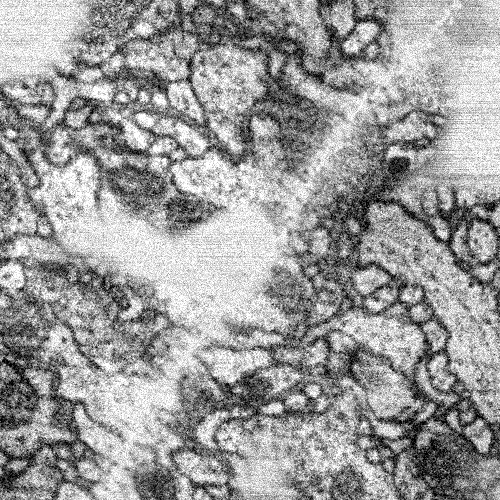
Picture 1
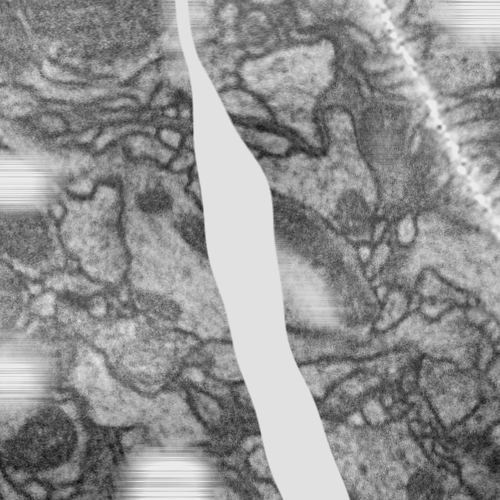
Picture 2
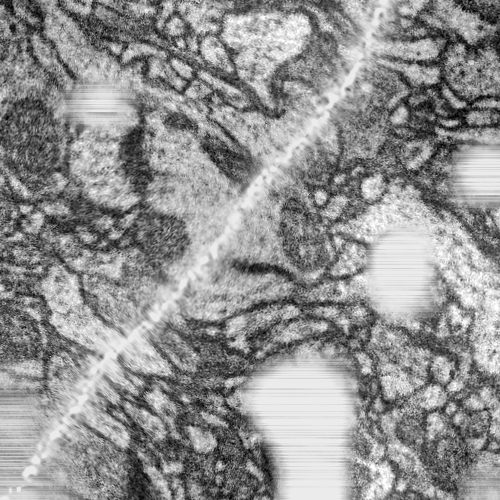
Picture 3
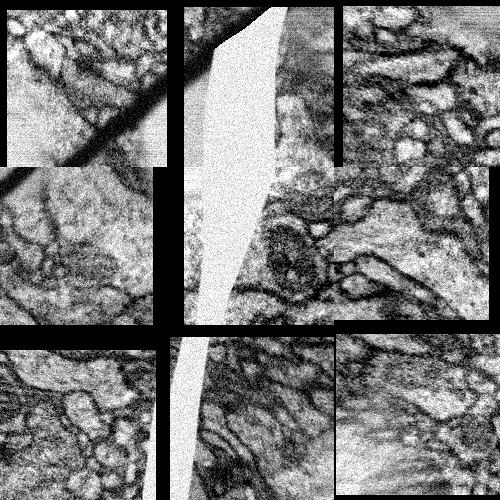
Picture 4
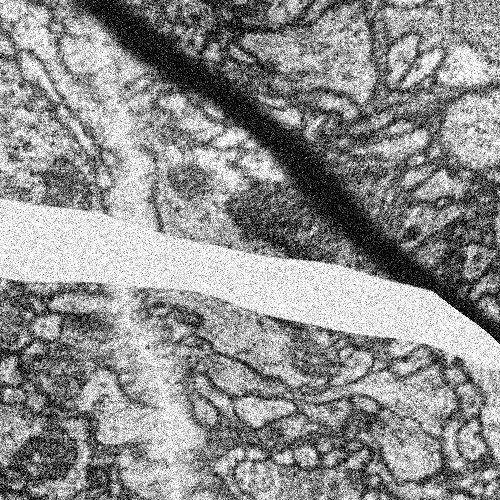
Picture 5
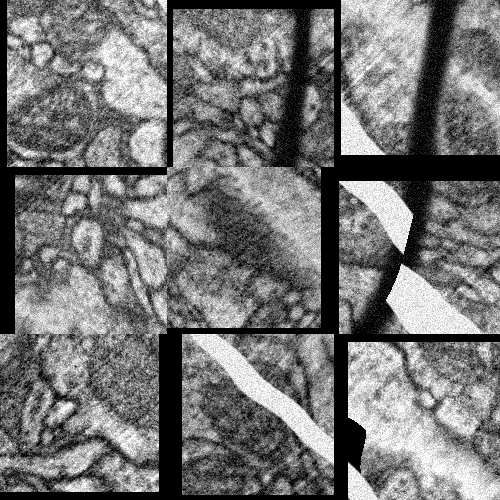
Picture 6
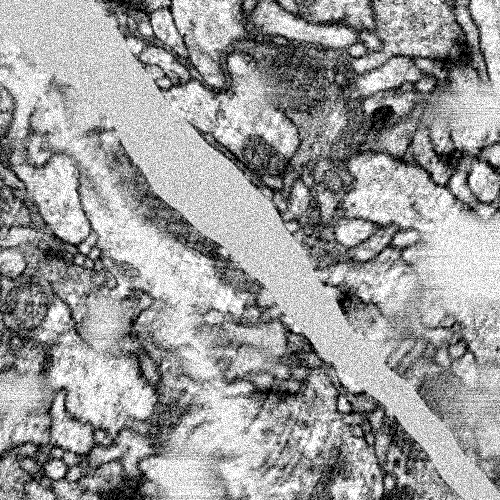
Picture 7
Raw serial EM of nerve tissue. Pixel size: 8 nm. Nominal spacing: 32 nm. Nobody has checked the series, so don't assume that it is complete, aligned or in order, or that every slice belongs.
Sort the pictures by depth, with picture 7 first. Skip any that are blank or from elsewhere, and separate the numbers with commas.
7, 1, 5, 2, 3, 4, 6

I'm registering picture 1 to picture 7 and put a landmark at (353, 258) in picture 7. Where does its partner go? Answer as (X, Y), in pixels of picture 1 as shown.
(367, 308)

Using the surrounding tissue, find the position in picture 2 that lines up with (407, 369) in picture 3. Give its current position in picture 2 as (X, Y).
(460, 393)

